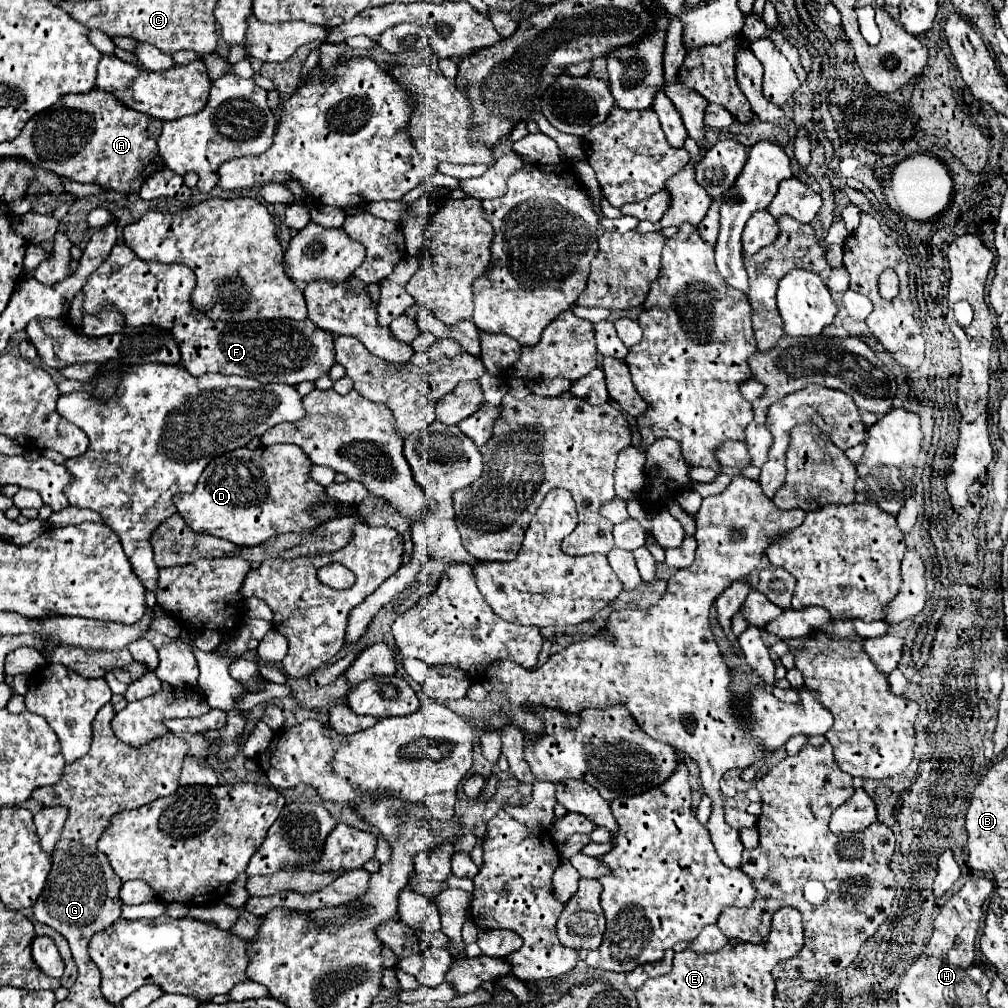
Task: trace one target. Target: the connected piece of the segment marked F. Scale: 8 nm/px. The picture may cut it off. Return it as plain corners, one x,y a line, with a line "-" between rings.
115,244
107,260
87,278
83,286
83,310
89,314
101,312
105,306
115,306
119,314
125,318
127,328
139,328
139,326
157,326
165,332
169,332
181,350
183,366
193,376
203,376
209,372
219,374
235,374
235,376
247,376
255,378
263,384
267,382
279,382
297,386
303,380
315,382
321,374
329,372
335,364
335,346
333,336
325,330
321,330
317,324
307,320
251,320
251,322
235,322
233,326
225,320
211,320
203,312
197,312
191,304
191,294
195,288
195,274
183,264
161,264
161,262
149,262
141,260
127,244

